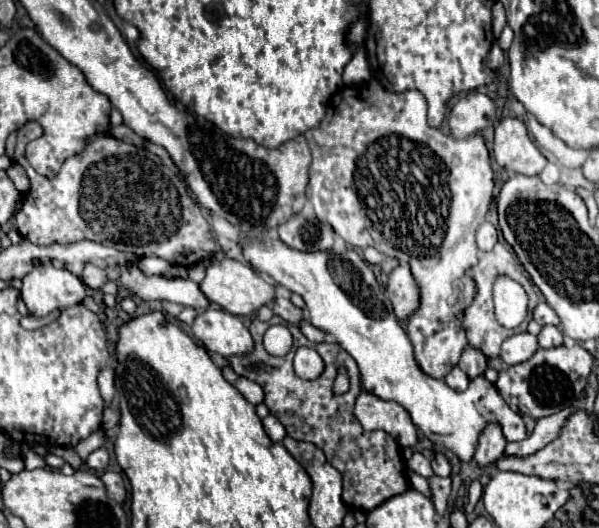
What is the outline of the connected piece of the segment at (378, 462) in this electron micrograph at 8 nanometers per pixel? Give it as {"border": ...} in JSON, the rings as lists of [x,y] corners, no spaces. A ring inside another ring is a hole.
{"border":[[[274,315],[266,323],[260,319],[254,319],[250,323],[250,333],[254,339],[254,349],[250,353],[244,353],[244,355],[226,357],[230,367],[234,369],[236,375],[246,377],[246,379],[262,385],[264,405],[284,425],[284,429],[290,437],[294,437],[298,441],[310,441],[318,449],[324,451],[326,461],[334,469],[338,469],[342,479],[344,479],[342,501],[350,509],[372,511],[382,501],[386,501],[398,493],[404,493],[410,485],[406,479],[406,465],[404,465],[404,459],[400,455],[398,443],[386,431],[364,431],[352,413],[352,405],[362,391],[360,371],[358,371],[356,361],[338,343],[326,343],[326,341],[324,343],[312,343],[312,341],[308,341],[294,323],[288,323],[278,315]],[[270,325],[284,325],[290,329],[290,333],[294,337],[294,345],[286,357],[272,357],[266,353],[266,349],[262,345],[262,335]],[[302,345],[316,349],[320,353],[320,357],[324,359],[324,371],[318,379],[306,381],[306,379],[300,379],[298,375],[294,375],[292,357],[294,357],[296,349]],[[258,361],[264,363],[264,367],[254,369],[254,371],[246,369],[246,363],[258,363]],[[338,367],[346,367],[348,379],[350,379],[350,389],[342,395],[334,393],[334,389],[332,389]]]}

